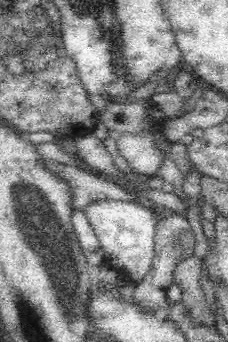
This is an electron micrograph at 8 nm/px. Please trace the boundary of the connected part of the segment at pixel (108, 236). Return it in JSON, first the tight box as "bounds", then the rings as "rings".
{"bounds":[83,200,156,283],"rings":[[[103,200],[83,210],[105,253],[105,263],[117,272],[125,273],[133,283],[142,281],[150,271],[155,256],[156,213],[140,204]]]}

